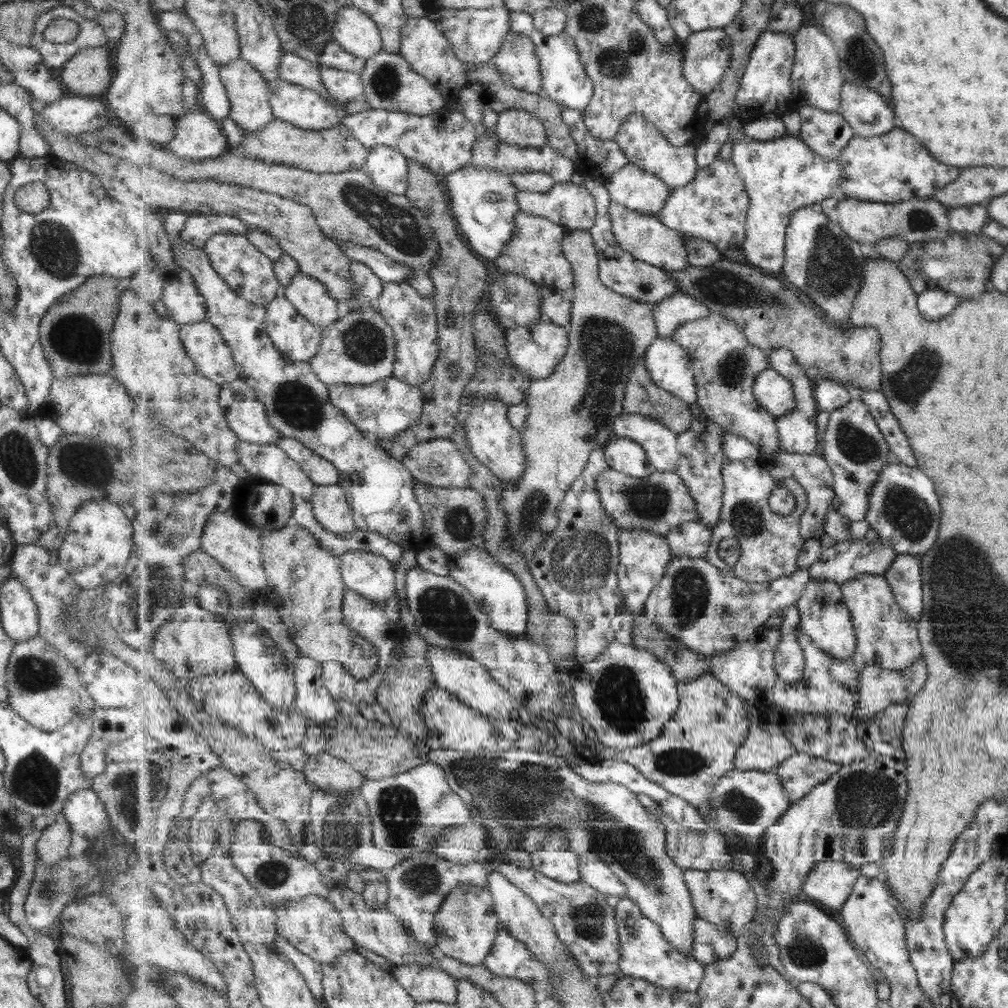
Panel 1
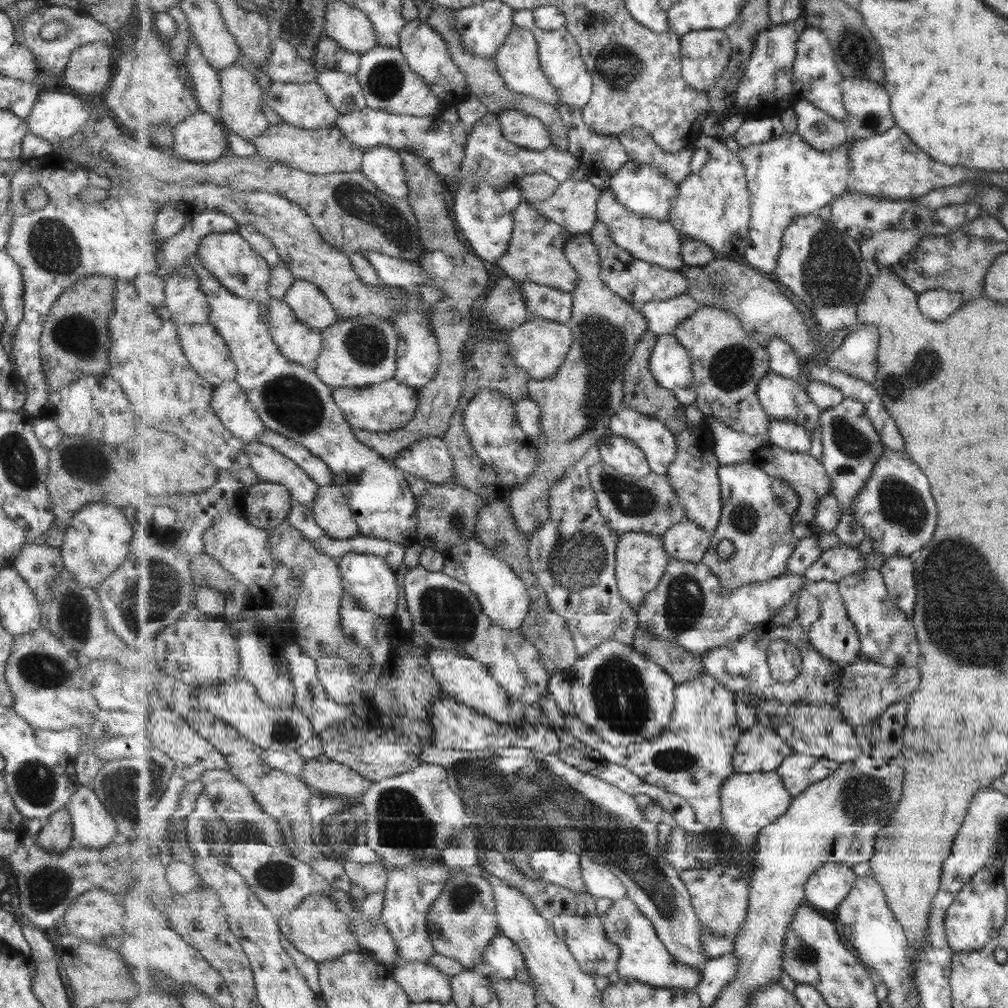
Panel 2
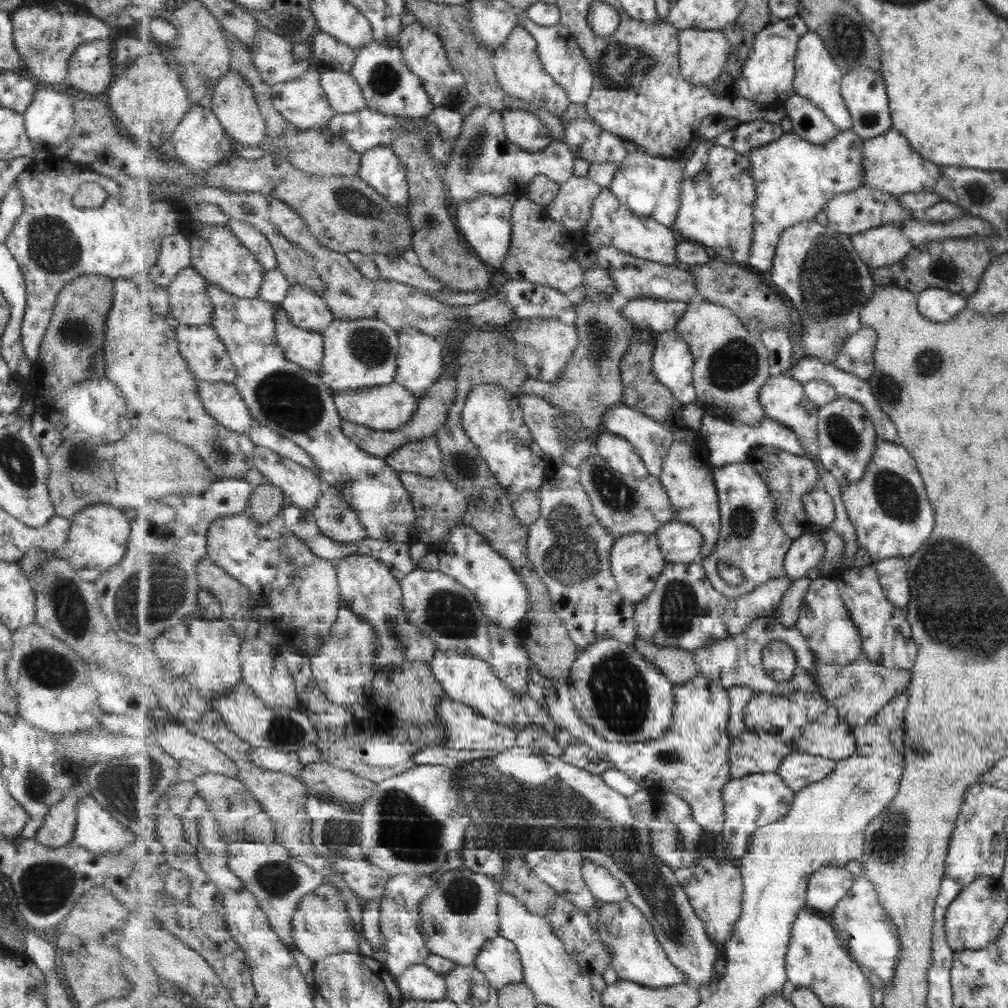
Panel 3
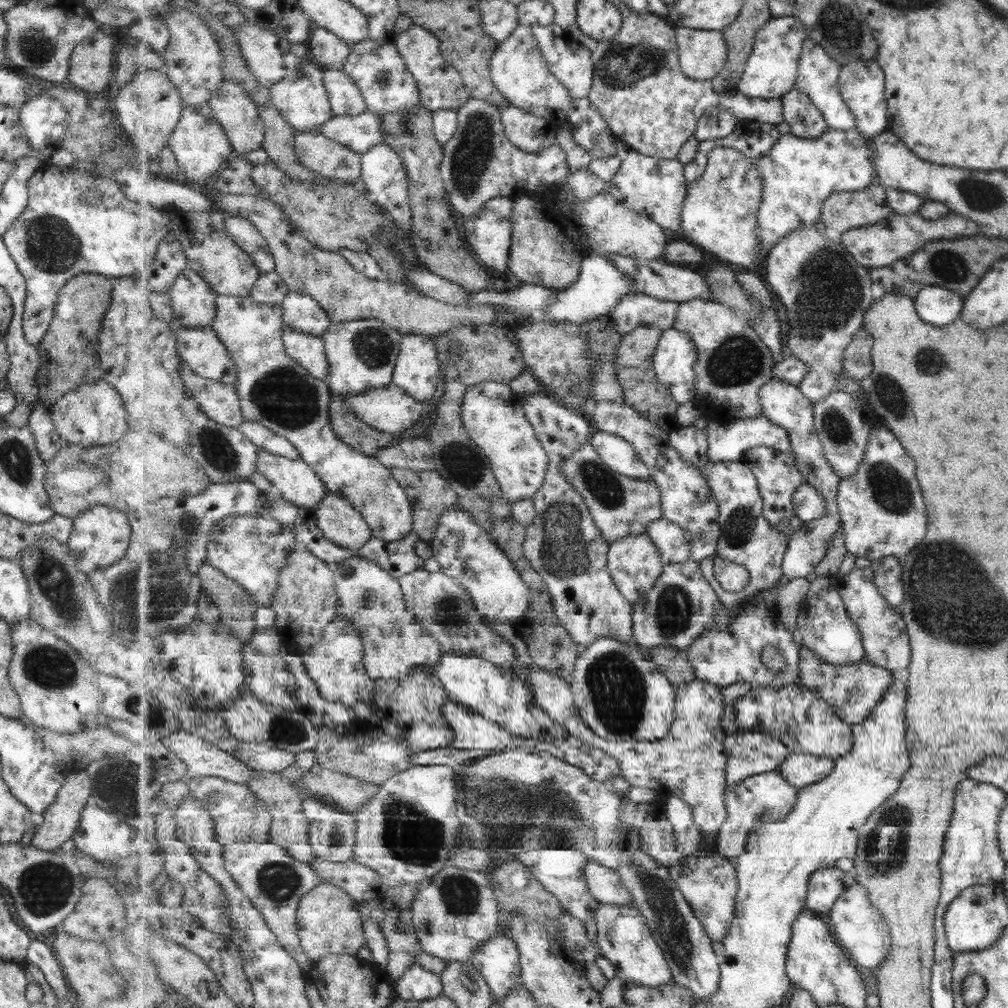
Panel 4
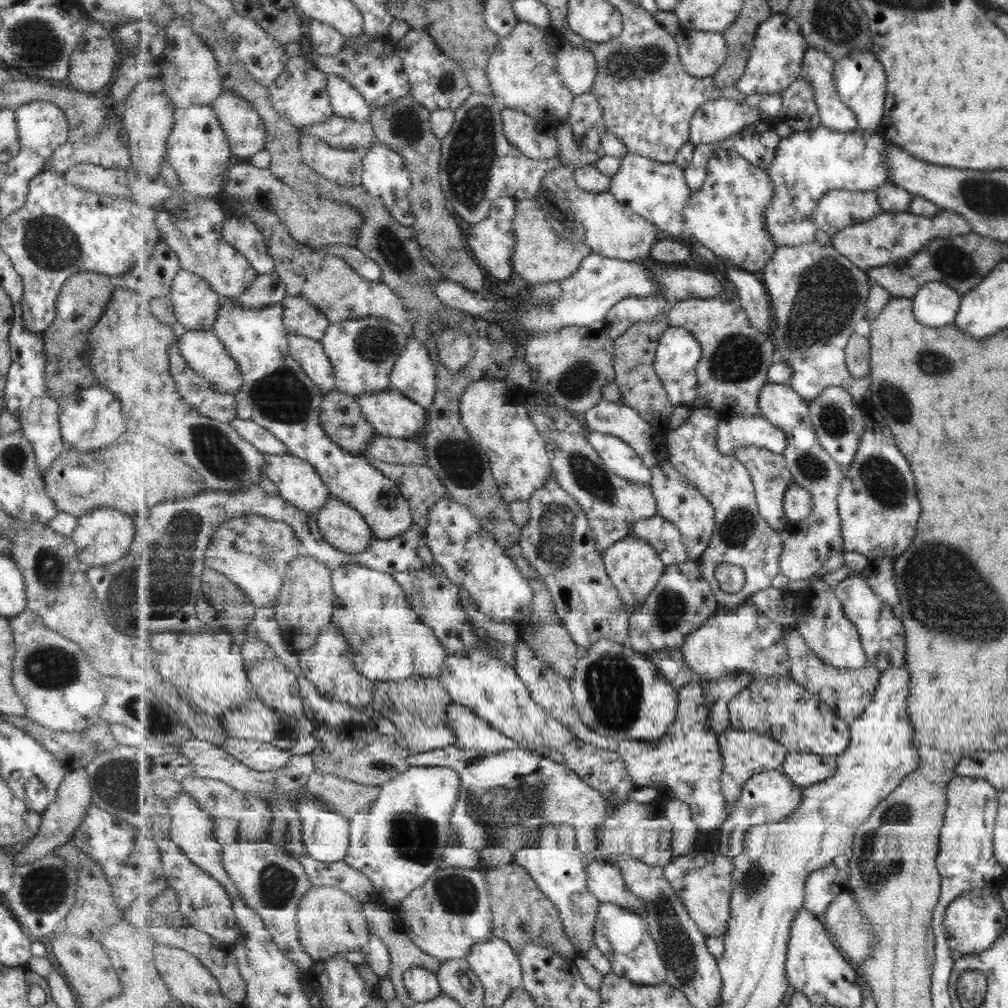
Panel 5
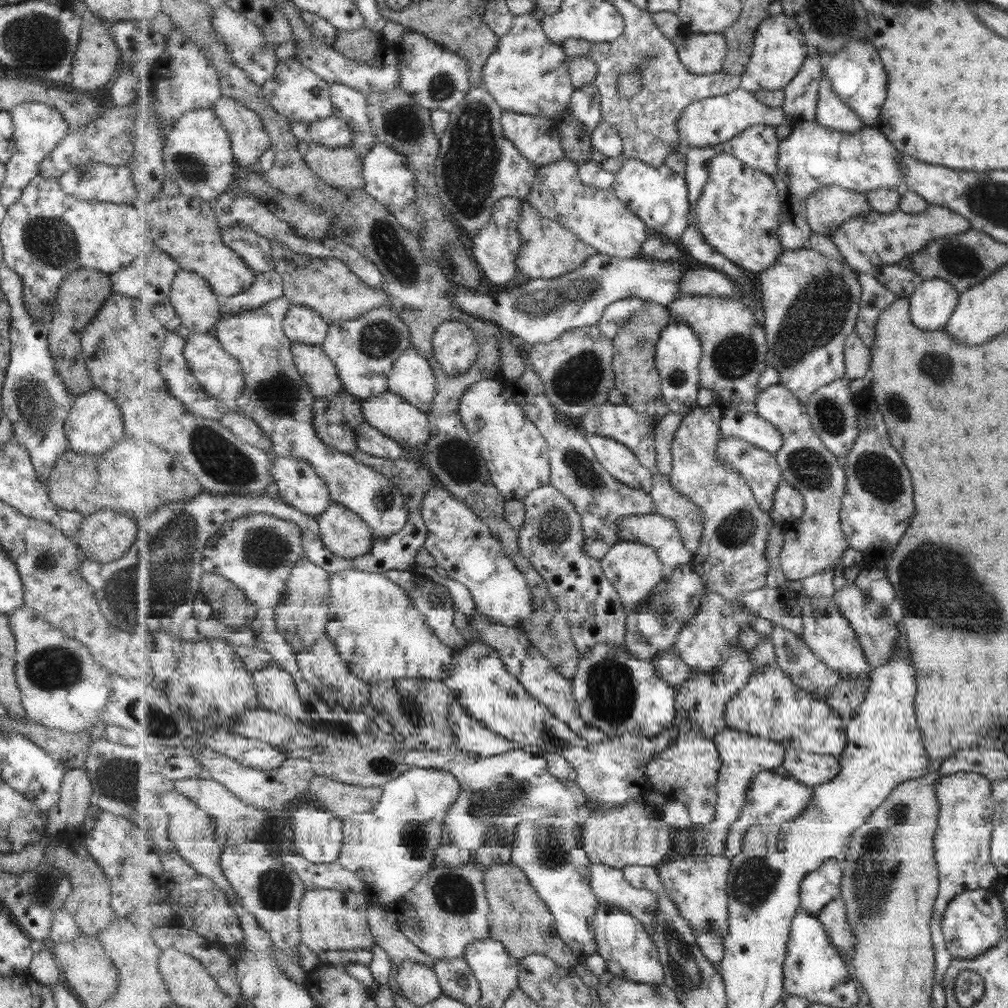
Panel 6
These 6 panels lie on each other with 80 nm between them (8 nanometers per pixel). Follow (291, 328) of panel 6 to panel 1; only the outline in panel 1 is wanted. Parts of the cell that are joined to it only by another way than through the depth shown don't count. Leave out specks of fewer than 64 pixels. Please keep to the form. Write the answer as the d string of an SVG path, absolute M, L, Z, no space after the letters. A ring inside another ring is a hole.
M299 272L287 288L285 297L313 324L327 328L342 317L339 302L317 278Z

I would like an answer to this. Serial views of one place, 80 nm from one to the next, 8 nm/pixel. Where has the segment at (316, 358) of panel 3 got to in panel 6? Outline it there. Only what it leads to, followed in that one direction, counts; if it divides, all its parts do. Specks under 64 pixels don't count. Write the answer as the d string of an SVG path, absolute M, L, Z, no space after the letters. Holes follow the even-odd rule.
M295 343L292 347L296 367L317 399L343 391L344 384L332 357L321 345Z

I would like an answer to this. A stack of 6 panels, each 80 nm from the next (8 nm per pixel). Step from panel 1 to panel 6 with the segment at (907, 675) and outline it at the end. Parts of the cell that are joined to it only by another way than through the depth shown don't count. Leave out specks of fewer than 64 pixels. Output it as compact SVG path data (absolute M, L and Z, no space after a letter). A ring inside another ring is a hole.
M775 625L772 632L772 641L775 645L777 664L799 687L814 694L818 699L827 701L833 706L837 716L846 721L854 720L858 713L858 708L865 700L871 679L870 674L866 678L852 678L843 675L839 670L831 668L825 664L804 641L801 635L781 625Z

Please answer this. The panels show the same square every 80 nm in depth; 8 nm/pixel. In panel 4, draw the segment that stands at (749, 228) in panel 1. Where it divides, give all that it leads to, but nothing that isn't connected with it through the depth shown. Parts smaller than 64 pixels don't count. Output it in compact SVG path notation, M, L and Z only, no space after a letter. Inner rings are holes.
M855 126L848 131L827 129L817 138L795 136L792 132L783 134L775 143L772 151L761 160L756 161L757 168L764 180L764 202L758 213L760 224L760 261L766 265L770 250L787 235L798 228L811 228L819 222L825 200L835 191L865 190L876 182L876 164L872 144L874 139L864 134Z

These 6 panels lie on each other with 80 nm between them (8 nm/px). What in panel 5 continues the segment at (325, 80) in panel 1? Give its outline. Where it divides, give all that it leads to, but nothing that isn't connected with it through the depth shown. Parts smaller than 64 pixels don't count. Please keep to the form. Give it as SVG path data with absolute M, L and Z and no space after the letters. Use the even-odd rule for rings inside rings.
M329 75L328 89L335 115L353 118L359 122L370 120L373 106L348 80Z

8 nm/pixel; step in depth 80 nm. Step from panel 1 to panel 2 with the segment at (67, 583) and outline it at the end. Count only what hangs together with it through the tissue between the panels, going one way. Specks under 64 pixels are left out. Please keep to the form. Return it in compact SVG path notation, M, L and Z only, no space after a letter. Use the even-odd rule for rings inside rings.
M28 545L12 560L11 566L27 583L40 606L49 600L50 582L62 566L58 548L50 545Z

